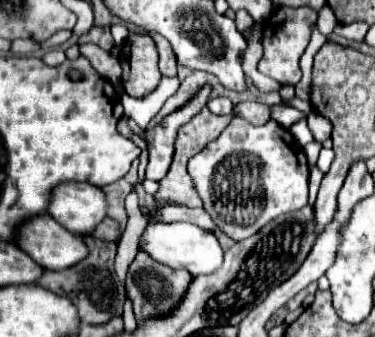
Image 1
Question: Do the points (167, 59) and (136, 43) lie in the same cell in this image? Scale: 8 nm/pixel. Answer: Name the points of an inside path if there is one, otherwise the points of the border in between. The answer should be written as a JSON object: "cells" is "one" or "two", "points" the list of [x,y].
{"cells":"two","points":[[148,34],[152,37],[152,40],[154,40],[158,51],[159,73],[161,73],[162,76]]}

